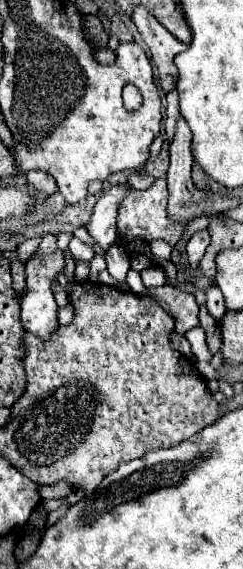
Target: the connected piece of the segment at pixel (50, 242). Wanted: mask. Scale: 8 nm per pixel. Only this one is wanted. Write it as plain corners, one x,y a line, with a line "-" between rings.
44,235
36,253
38,255
52,255
58,251
58,245
56,245
56,235

